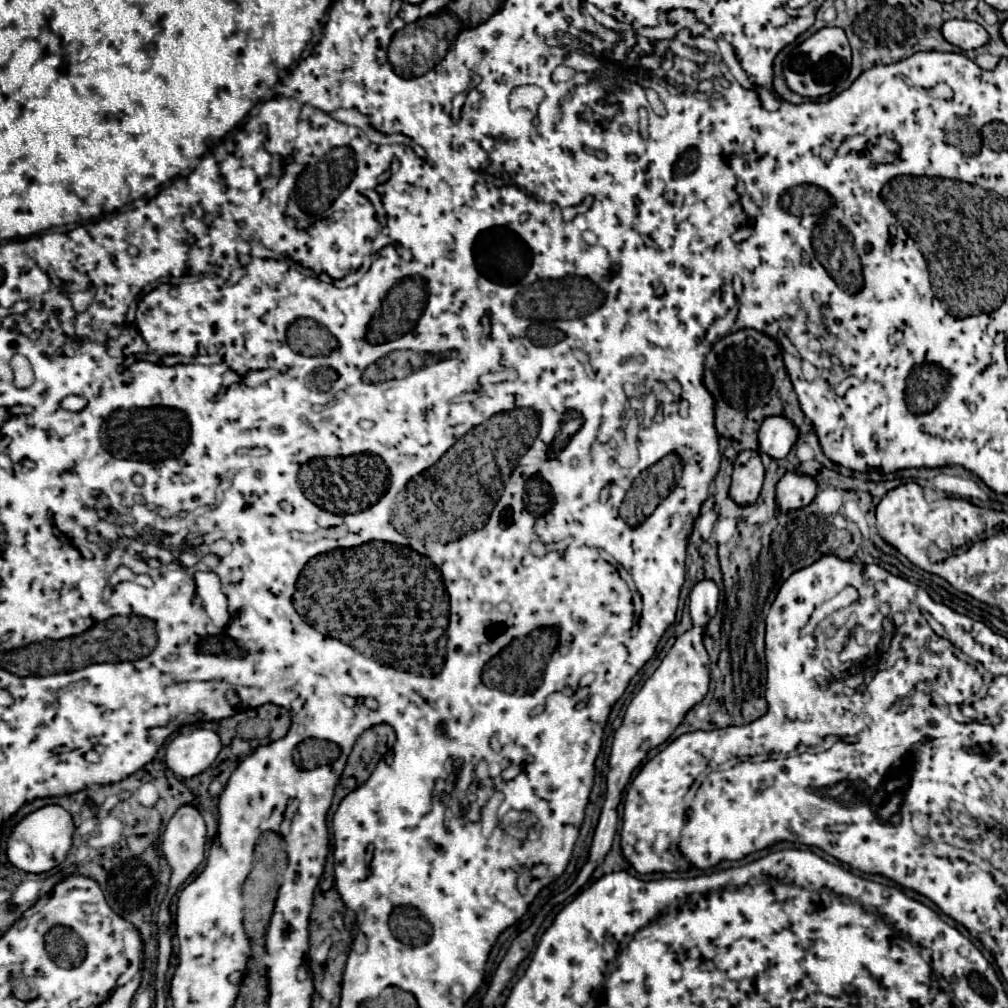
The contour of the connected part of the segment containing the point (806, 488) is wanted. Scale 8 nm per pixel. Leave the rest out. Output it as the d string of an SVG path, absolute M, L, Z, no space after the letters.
M787 472L777 484L779 508L803 508L817 494L817 480L809 474Z

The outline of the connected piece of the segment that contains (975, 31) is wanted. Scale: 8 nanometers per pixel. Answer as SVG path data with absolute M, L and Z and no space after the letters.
M947 20L943 24L943 36L947 42L963 48L963 50L975 50L979 46L985 46L989 42L987 30L977 22L967 20Z

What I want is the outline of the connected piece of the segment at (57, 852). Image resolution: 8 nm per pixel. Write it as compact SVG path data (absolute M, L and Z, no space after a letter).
M49 804L43 806L35 812L31 812L27 818L23 818L15 830L9 836L9 846L7 846L7 856L11 860L13 866L25 870L25 872L49 872L51 868L59 866L69 848L71 848L71 838L73 838L75 826L71 820L71 814L57 806L57 804Z

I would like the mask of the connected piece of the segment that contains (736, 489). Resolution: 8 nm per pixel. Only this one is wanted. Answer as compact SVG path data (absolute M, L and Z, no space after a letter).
M757 450L739 452L733 468L731 498L737 504L753 504L763 486L763 474L765 468Z

